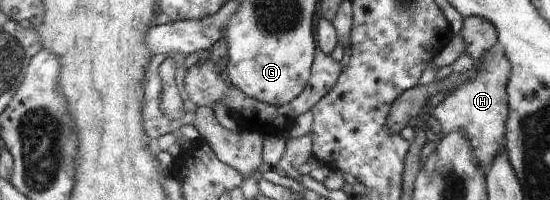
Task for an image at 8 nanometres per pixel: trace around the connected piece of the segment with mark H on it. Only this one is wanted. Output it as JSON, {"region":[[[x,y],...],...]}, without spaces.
{"region":[[[499,46],[491,49],[481,59],[482,63],[475,68],[476,75],[470,81],[460,85],[435,107],[433,111],[442,125],[442,132],[464,132],[470,140],[470,146],[478,165],[487,171],[492,162],[499,156],[499,149],[503,149],[501,141],[505,133],[506,123],[510,111],[507,111],[507,81],[510,81],[510,60],[506,58]]]}

